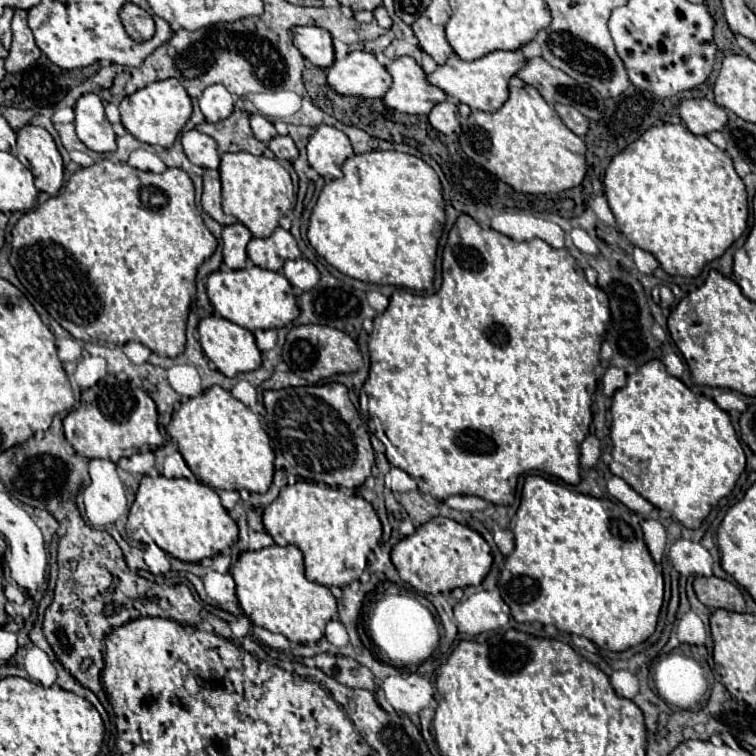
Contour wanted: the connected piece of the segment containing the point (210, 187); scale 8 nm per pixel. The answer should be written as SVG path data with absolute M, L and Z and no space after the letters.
M205 170L203 174L203 198L201 198L203 212L207 212L211 218L215 218L219 224L235 224L235 216L227 216L221 208L221 180L217 170Z

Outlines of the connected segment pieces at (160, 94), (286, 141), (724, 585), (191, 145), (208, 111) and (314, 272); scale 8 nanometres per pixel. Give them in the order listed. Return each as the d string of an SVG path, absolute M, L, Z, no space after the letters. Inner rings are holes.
M167 78L167 80L153 82L153 84L145 86L145 88L137 90L135 94L123 98L121 104L119 104L119 112L121 112L121 124L137 140L147 142L151 146L171 148L173 142L177 140L181 128L191 118L193 106L191 106L191 98L185 92L185 88L181 86L181 82L177 78Z
M275 136L269 142L269 148L275 152L275 156L279 160L295 160L299 156L299 150L297 150L295 142L291 140L291 136Z
M699 576L699 578L695 578L693 588L695 588L697 598L707 608L713 608L713 610L725 608L725 610L733 610L733 612L745 610L745 600L743 600L741 590L723 578Z
M189 130L181 138L183 138L183 150L193 164L201 168L219 168L221 156L217 152L215 138L199 130Z
M213 84L203 90L203 96L199 98L199 106L207 122L219 122L231 116L233 96L227 92L223 84Z
M307 258L287 260L283 266L283 274L299 290L311 290L319 282L319 270Z

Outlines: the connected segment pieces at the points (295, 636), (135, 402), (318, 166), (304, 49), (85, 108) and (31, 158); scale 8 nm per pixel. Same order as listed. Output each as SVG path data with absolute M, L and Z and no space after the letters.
M273 544L255 552L247 550L235 562L231 576L237 584L237 600L251 622L269 632L283 634L291 642L317 642L325 632L325 624L337 616L337 604L331 590L305 578L303 552L297 546Z
M111 374L81 392L81 406L64 418L63 429L75 452L85 458L103 458L117 462L123 456L133 456L135 452L147 450L153 452L163 446L153 398L143 388L131 382L121 382Z
M321 124L307 142L307 156L309 164L317 170L319 176L325 180L335 180L343 176L341 164L353 156L353 146L341 130Z
M295 26L293 44L297 50L315 66L329 68L335 62L335 48L331 42L331 34L319 26Z
M83 94L75 104L75 128L79 140L95 152L117 150L117 136L105 116L103 102L97 94Z
M27 124L17 132L17 158L31 170L41 192L55 196L61 190L63 158L53 136L43 126Z

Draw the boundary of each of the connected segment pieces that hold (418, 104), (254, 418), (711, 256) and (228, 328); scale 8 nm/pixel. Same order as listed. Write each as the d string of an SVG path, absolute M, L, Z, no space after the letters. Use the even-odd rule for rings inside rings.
M411 56L397 58L387 68L393 76L393 84L383 96L389 108L405 114L429 114L435 104L447 100L441 88L427 82L425 70Z
M211 386L201 396L183 402L173 414L167 432L179 446L179 452L191 472L199 474L207 486L219 490L245 488L259 494L269 490L275 472L275 454L271 450L269 436L259 422L259 414L251 412L251 408L233 398L229 390Z
M683 124L651 126L639 140L613 156L603 184L617 228L633 246L651 252L659 260L661 268L671 276L699 276L703 266L723 256L747 228L747 192L743 180L733 168L733 160L707 136L695 136Z
M209 316L209 318L203 318L199 322L199 344L201 344L203 352L205 352L205 356L211 362L215 362L217 370L223 372L229 378L237 376L241 372L257 370L261 366L261 352L259 352L259 348L255 344L255 336L249 330L245 330L245 328L225 320L225 318Z

